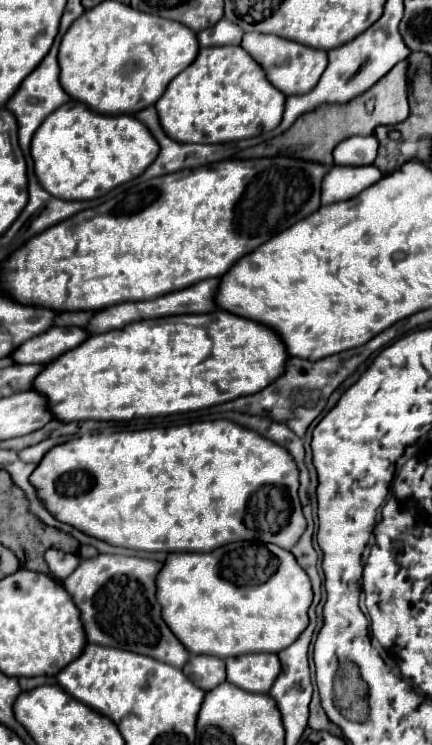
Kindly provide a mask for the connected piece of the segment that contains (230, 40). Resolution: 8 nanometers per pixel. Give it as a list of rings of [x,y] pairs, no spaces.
[[[219,20],[215,26],[211,26],[211,28],[205,28],[205,30],[201,30],[199,34],[197,34],[197,38],[199,38],[199,46],[223,46],[223,44],[239,44],[241,42],[241,38],[243,38],[243,30],[237,26],[237,24],[233,24],[233,22],[229,22],[229,20]]]

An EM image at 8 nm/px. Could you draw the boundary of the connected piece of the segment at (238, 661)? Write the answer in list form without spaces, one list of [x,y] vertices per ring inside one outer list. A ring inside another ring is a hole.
[[[245,654],[225,658],[227,682],[247,692],[267,694],[281,670],[277,654]]]

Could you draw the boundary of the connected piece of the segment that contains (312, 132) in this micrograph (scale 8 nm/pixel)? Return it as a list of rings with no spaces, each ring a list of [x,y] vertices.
[[[401,60],[395,64],[377,84],[373,84],[363,94],[355,96],[347,104],[321,104],[313,112],[303,114],[287,132],[275,136],[259,146],[249,150],[241,150],[235,154],[237,158],[261,158],[261,156],[277,156],[277,154],[291,154],[299,158],[313,158],[317,162],[333,164],[331,152],[333,148],[351,136],[371,136],[379,124],[399,124],[409,116],[409,102],[407,102],[407,68],[409,62]]]

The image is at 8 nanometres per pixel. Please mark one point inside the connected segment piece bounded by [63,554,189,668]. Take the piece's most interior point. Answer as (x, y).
(117, 595)

